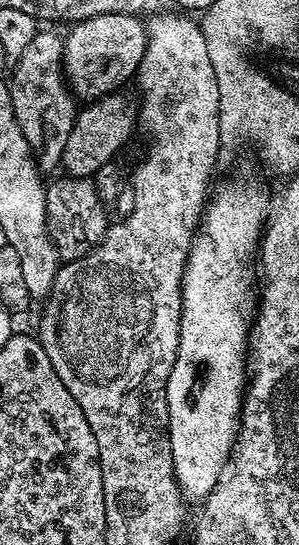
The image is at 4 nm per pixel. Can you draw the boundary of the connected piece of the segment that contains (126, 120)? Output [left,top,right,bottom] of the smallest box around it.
[61,93,139,179]

